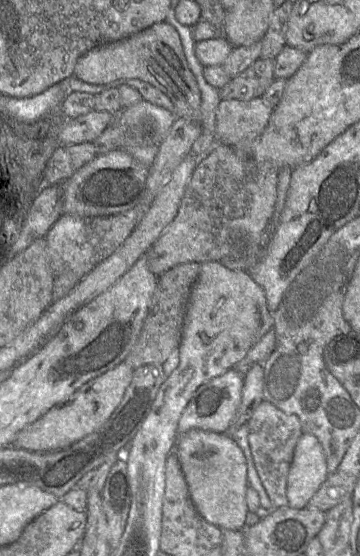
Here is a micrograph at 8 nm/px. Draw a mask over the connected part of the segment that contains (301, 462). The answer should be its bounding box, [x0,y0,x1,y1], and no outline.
[287,433,328,509]

